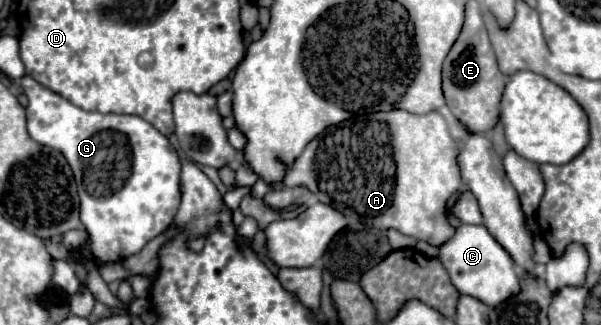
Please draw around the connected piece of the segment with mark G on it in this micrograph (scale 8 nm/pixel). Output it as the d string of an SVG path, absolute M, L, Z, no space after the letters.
M22 78L24 94L28 96L28 134L50 148L64 152L78 186L80 196L80 220L90 234L90 252L98 262L122 262L124 258L140 252L152 238L160 236L174 220L180 206L180 156L168 138L152 124L140 116L124 114L100 114L88 112L72 102L64 100L60 94L50 92L48 88L36 84L34 78Z

